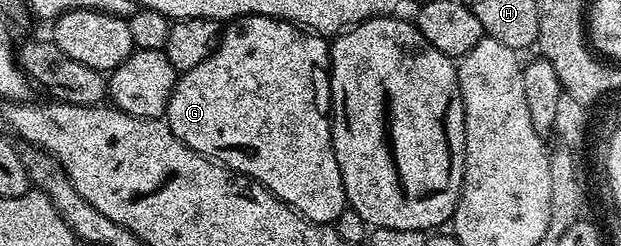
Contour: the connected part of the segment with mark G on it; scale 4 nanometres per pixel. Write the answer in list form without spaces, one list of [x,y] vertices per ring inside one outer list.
[[[241,16],[238,20],[228,23],[222,29],[218,48],[213,55],[205,58],[201,66],[193,66],[193,70],[182,73],[175,81],[175,89],[169,100],[169,106],[165,113],[168,126],[173,134],[185,146],[189,146],[197,154],[207,156],[217,164],[223,164],[233,172],[239,172],[243,176],[250,176],[261,186],[281,198],[289,207],[302,214],[306,220],[312,220],[318,224],[334,225],[336,218],[341,215],[343,209],[348,207],[347,195],[341,182],[341,170],[337,166],[337,158],[333,154],[333,142],[331,141],[331,53],[329,44],[324,37],[308,30],[306,27],[292,24],[290,20],[278,20],[272,16]]]

